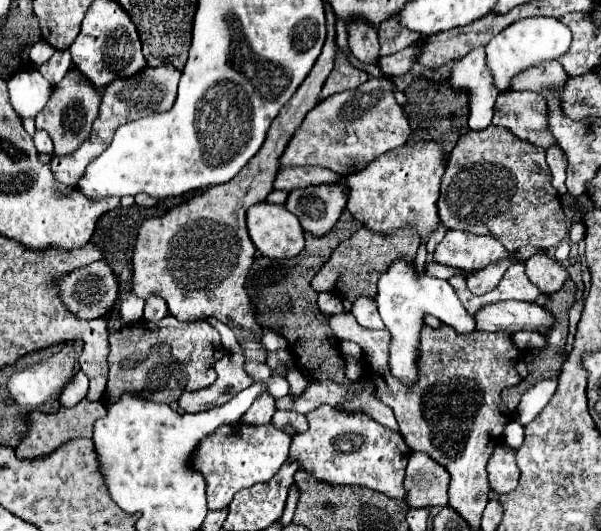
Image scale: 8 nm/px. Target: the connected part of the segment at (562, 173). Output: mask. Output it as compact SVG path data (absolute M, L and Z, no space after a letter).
M556 144L546 148L546 162L552 172L552 186L558 190L558 194L566 194L566 154L564 150Z

